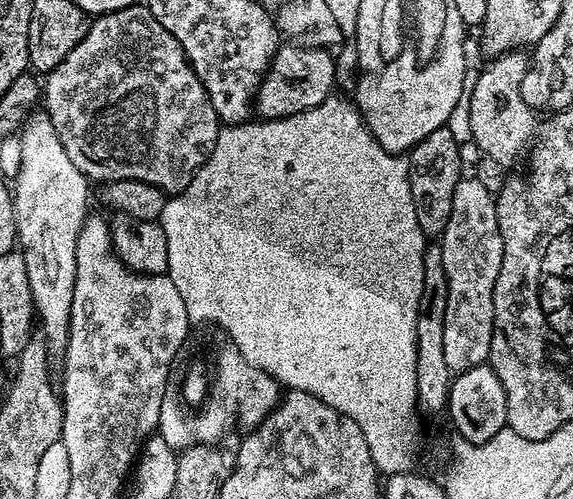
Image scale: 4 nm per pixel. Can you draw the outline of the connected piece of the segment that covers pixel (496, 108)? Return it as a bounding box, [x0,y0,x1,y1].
[471,49,539,167]

